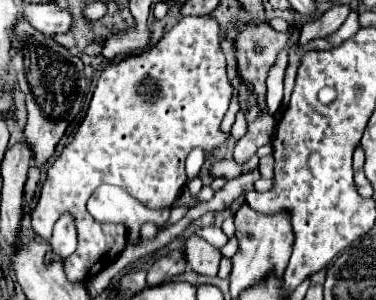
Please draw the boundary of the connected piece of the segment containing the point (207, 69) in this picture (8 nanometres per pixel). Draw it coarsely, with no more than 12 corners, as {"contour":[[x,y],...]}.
{"contour":[[211,16],[109,64],[49,166],[33,232],[71,214],[87,282],[127,228],[101,184],[173,204],[193,148],[221,146],[231,86]]}

